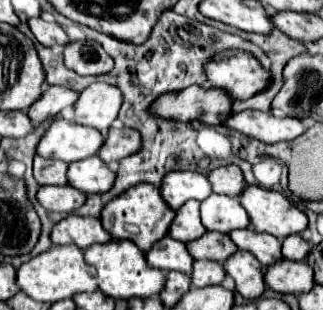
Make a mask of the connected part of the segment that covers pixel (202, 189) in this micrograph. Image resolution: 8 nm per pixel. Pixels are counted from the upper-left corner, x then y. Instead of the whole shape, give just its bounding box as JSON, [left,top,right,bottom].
[160,172,212,210]

